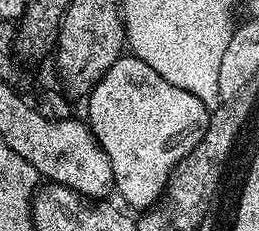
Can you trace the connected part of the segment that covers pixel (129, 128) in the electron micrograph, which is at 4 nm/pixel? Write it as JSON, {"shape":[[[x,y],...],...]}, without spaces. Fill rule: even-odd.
{"shape":[[[132,53],[122,54],[87,96],[87,122],[111,161],[113,186],[126,208],[141,213],[167,191],[169,175],[185,151],[208,131],[208,109],[195,93],[163,81],[151,65]]]}

